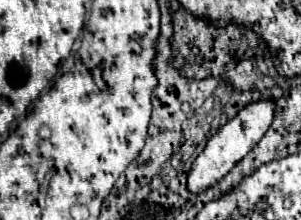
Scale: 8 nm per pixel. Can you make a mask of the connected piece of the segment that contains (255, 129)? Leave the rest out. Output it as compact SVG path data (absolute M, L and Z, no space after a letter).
M258 99L258 101L252 101L246 107L242 107L234 119L230 119L226 125L222 125L218 129L218 133L208 139L206 149L192 163L192 169L188 173L188 189L192 193L200 193L202 189L220 181L264 137L264 133L272 125L274 111L276 111L274 99Z

